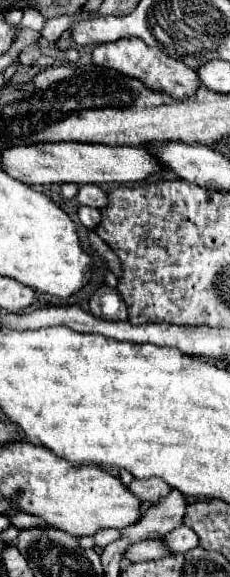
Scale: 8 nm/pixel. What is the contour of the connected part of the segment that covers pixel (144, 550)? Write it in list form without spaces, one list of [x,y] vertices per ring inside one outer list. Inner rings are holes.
[[[149,539],[149,541],[139,541],[133,547],[127,549],[125,557],[129,561],[149,561],[149,559],[161,559],[165,555],[171,555],[173,551],[169,551],[165,547],[165,543],[161,543],[161,539]]]

